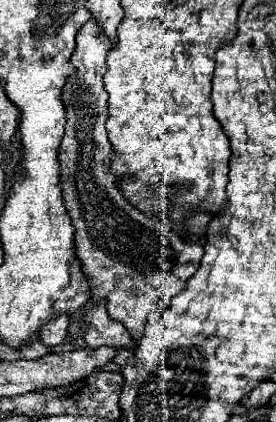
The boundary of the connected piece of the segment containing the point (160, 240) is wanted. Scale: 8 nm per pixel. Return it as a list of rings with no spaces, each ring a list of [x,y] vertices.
[[[97,21],[85,23],[77,35],[77,47],[71,57],[77,71],[63,87],[67,127],[59,147],[61,189],[75,225],[77,255],[93,289],[91,305],[105,299],[109,319],[123,323],[131,337],[139,341],[147,315],[167,309],[171,299],[185,289],[185,282],[199,268],[204,253],[203,233],[211,217],[197,213],[187,221],[186,235],[169,233],[161,217],[147,217],[119,193],[117,179],[109,171],[113,147],[105,133],[109,95],[103,89],[103,75],[107,71],[105,55],[111,47]]]

